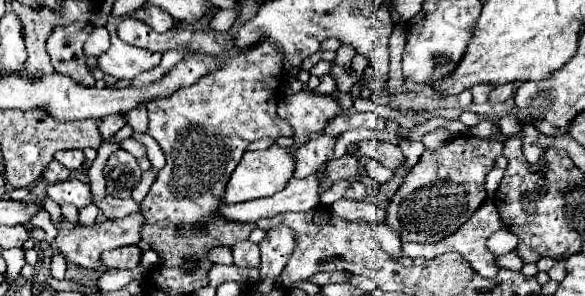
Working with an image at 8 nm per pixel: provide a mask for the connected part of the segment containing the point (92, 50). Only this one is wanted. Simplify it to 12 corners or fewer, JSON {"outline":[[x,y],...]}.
{"outline":[[103,26],[93,28],[85,46],[87,58],[109,48],[109,34]]}

